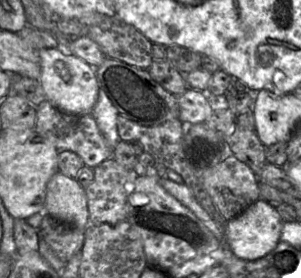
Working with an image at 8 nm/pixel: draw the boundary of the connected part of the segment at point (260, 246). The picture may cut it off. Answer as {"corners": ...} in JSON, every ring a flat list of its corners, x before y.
{"corners":[[259,199,226,223,224,234,233,254,244,262,270,255,281,241,284,222,268,202]]}

